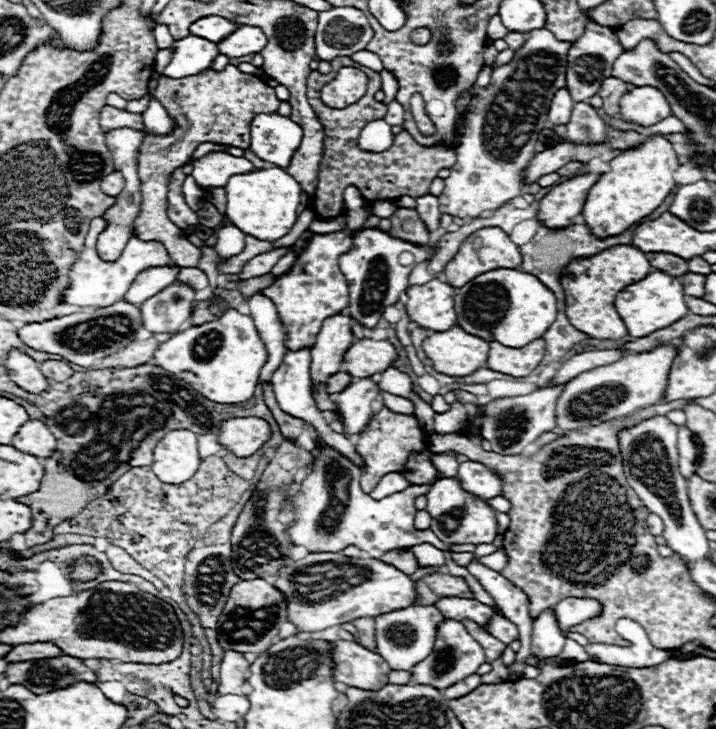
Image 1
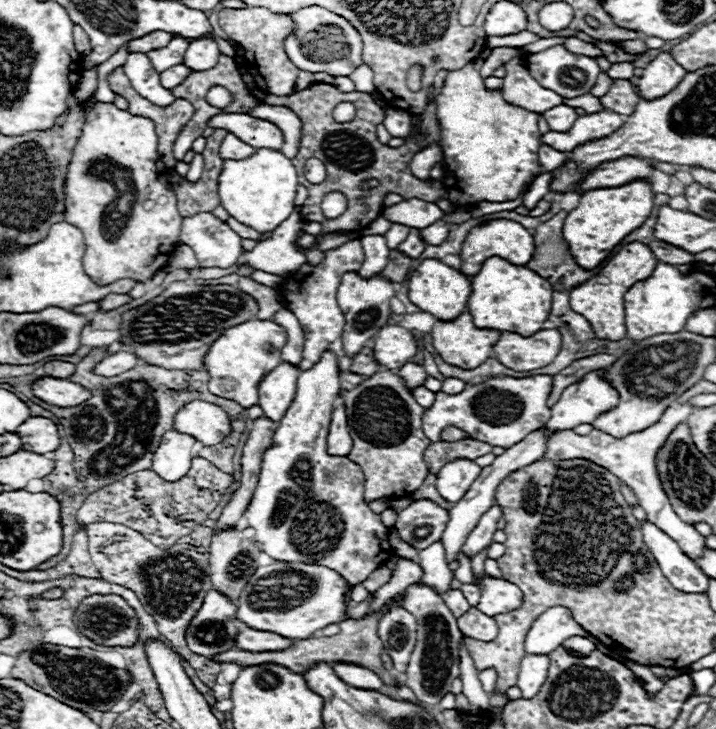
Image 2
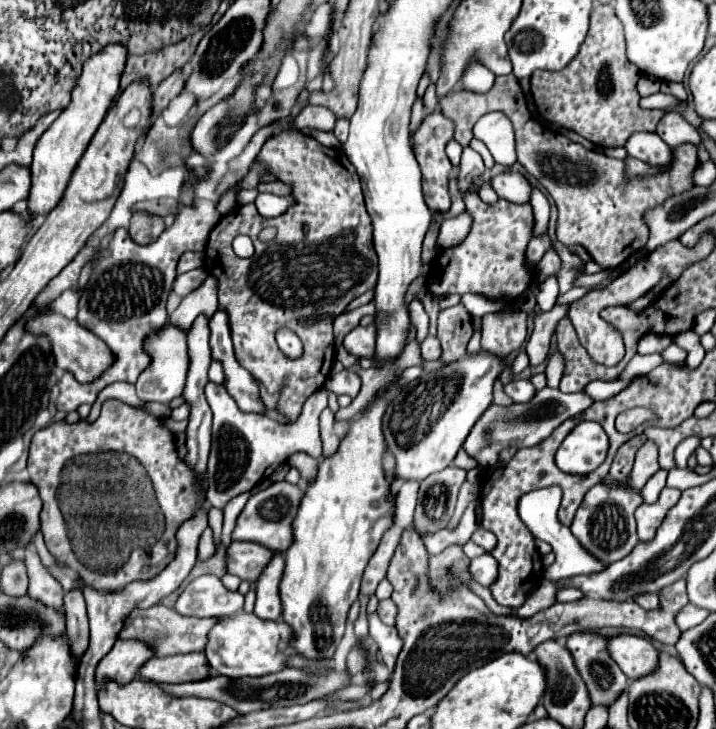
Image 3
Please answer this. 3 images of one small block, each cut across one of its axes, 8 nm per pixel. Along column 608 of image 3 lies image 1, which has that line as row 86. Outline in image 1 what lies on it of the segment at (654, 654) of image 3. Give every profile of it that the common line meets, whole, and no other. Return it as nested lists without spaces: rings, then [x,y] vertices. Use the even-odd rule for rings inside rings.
[[[638,86],[620,100],[620,116],[640,126],[652,126],[672,116],[672,108],[658,88]]]

